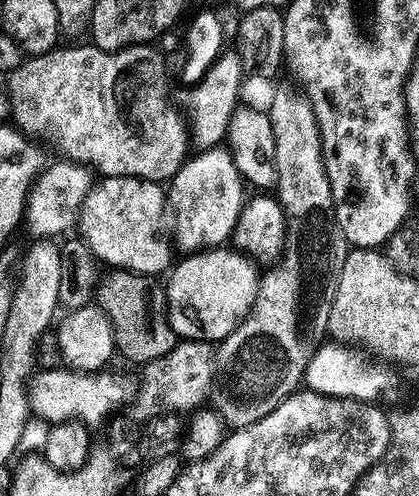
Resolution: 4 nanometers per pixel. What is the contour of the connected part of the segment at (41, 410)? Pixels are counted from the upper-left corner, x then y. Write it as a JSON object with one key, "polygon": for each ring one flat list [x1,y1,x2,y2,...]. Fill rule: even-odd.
{"polygon":[[68,368,38,369,28,385,29,408,36,417,42,418,44,422,56,424,76,420,86,427,94,428,103,418,108,419,113,408,120,404,124,394,125,386,113,374,108,372,77,373]]}

